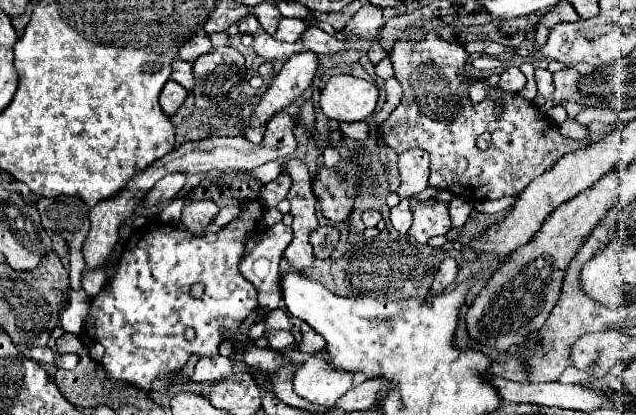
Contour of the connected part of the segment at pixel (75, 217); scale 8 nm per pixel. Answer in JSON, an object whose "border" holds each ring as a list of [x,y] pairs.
{"border":[[[53,197],[39,199],[37,211],[41,215],[41,225],[53,233],[59,233],[71,243],[71,287],[81,289],[81,273],[85,271],[85,259],[81,255],[81,245],[89,233],[89,207],[79,197]]]}

